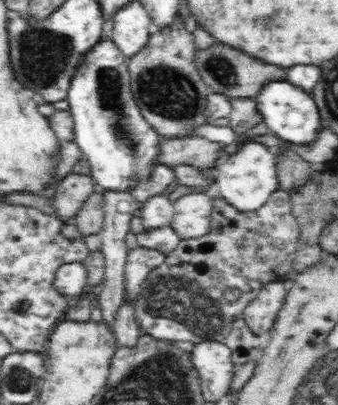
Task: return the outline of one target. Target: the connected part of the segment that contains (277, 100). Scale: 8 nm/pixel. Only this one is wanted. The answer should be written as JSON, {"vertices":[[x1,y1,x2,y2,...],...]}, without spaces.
{"vertices":[[274,81,274,83,266,85,264,91,254,99,258,102,258,108,264,116,263,121,278,139,282,139,294,147,310,147,320,137,321,117,312,95,300,91,298,87,294,87,290,83]]}

